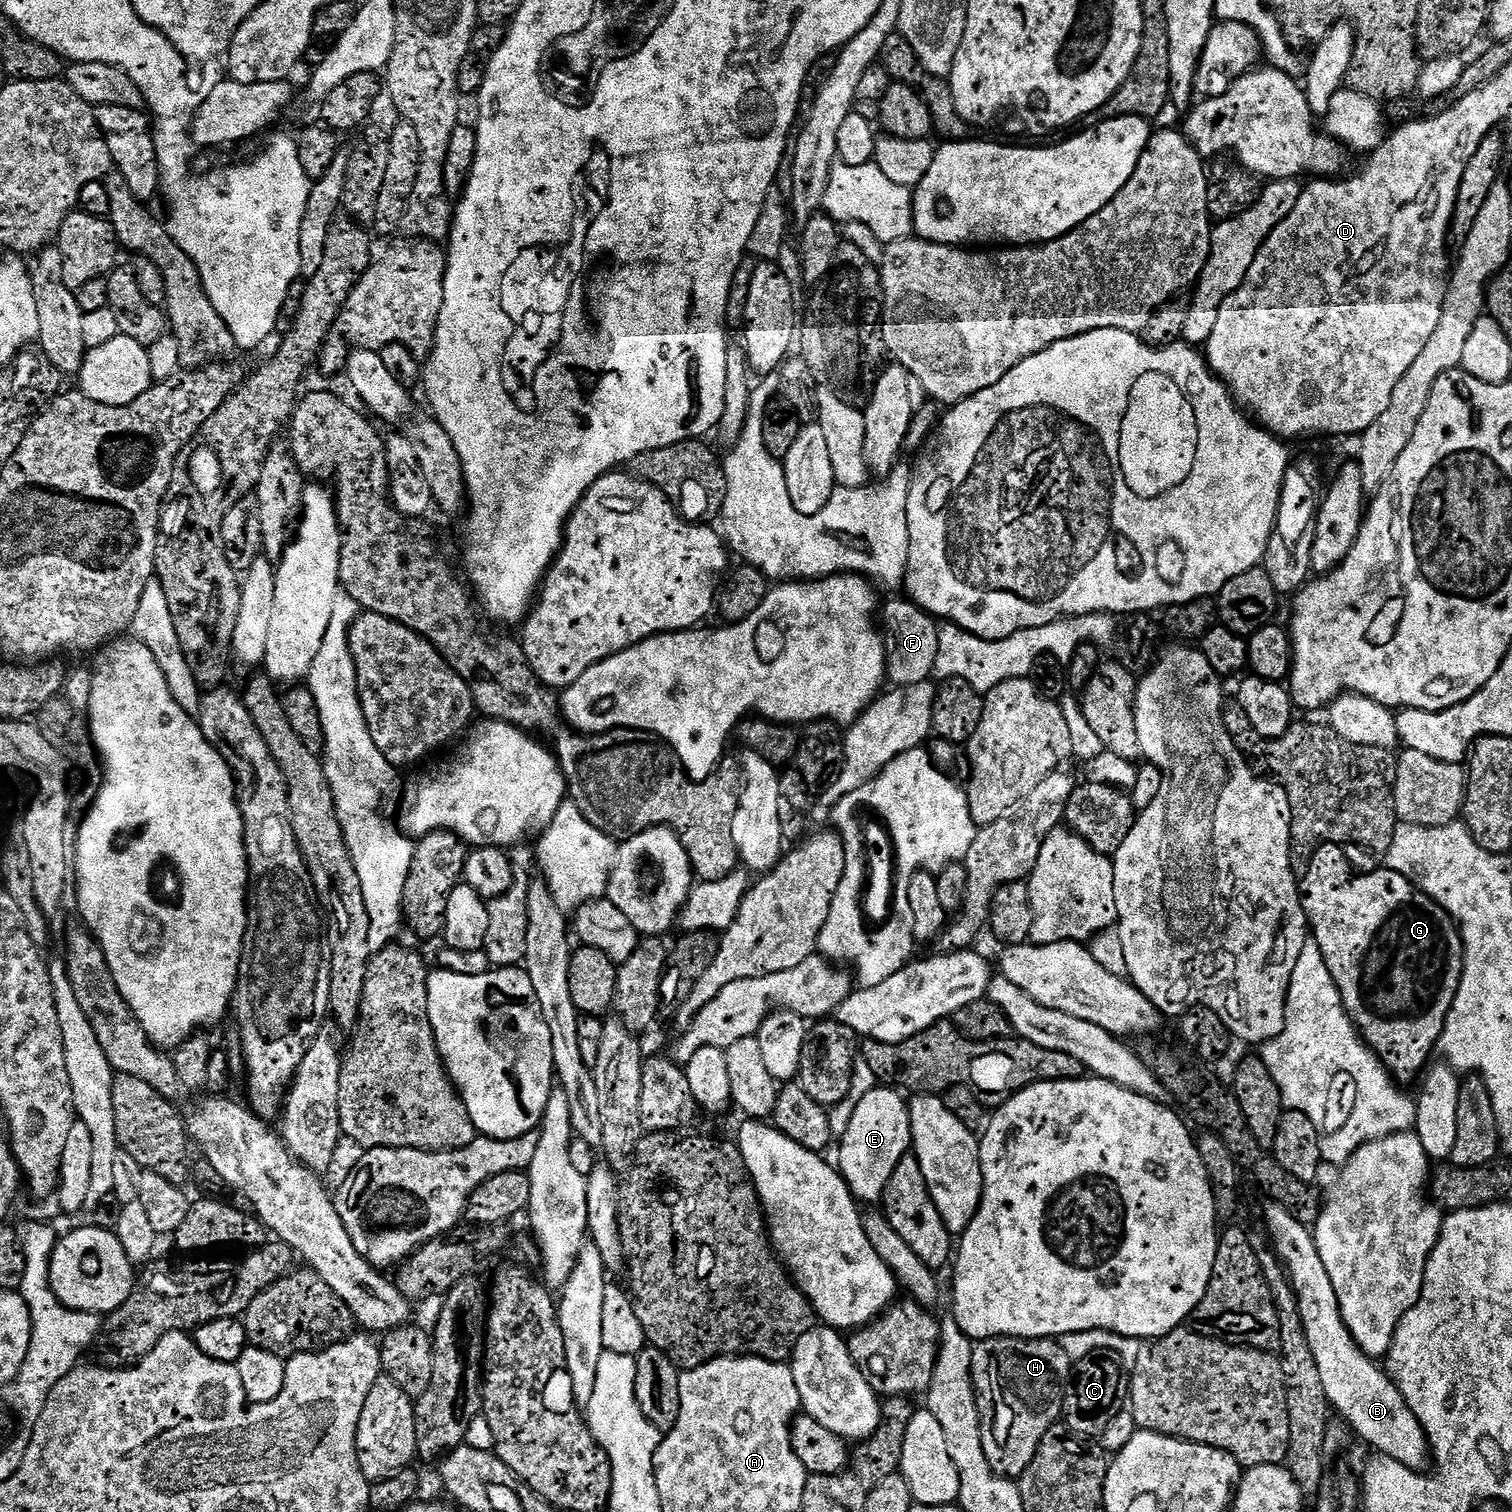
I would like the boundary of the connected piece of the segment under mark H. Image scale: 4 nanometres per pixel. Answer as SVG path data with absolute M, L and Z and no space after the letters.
M1001 1336L989 1339L986 1347L992 1351L992 1400L996 1403L996 1425L992 1428L992 1436L1000 1447L1003 1475L1019 1478L1027 1473L1044 1435L1053 1431L1061 1419L1064 1411L1064 1389L1070 1375L1070 1361L1066 1350L1052 1338L1033 1340L1018 1336Z

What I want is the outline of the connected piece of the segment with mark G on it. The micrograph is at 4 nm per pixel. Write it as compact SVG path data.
M1322 844L1311 853L1312 861L1308 864L1304 876L1299 881L1300 901L1304 904L1304 913L1308 915L1308 926L1311 939L1316 940L1320 947L1318 953L1327 975L1333 984L1340 991L1340 1001L1344 1004L1344 1009L1348 1011L1348 1016L1356 1026L1356 1031L1360 1033L1365 1044L1372 1049L1372 1053L1380 1059L1380 1063L1388 1069L1389 1073L1397 1081L1412 1080L1420 1071L1425 1071L1424 1063L1431 1058L1432 1052L1437 1051L1440 1043L1440 1035L1444 1032L1444 1023L1450 1014L1450 1006L1458 994L1458 986L1462 982L1464 973L1464 937L1460 935L1460 929L1455 920L1449 916L1448 911L1442 905L1436 903L1421 892L1416 885L1411 884L1402 874L1392 872L1387 866L1380 866L1377 872L1355 872L1352 864L1348 861L1345 849L1339 844Z

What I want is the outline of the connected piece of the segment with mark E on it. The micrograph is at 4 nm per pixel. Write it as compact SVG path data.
M877 1086L872 1088L854 1110L854 1116L850 1120L843 1137L838 1140L840 1146L840 1164L838 1171L848 1184L849 1190L857 1201L876 1200L879 1201L884 1195L884 1187L890 1182L890 1174L898 1166L898 1162L903 1156L909 1155L912 1146L912 1127L908 1117L909 1101L903 1100L896 1088L892 1086Z

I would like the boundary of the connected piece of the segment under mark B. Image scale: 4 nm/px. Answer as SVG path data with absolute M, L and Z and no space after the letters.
M1268 1202L1265 1205L1266 1236L1296 1292L1304 1333L1314 1353L1314 1362L1318 1362L1318 1374L1322 1378L1329 1405L1335 1413L1337 1410L1338 1416L1348 1424L1351 1431L1357 1437L1360 1435L1370 1447L1376 1448L1372 1450L1379 1455L1394 1458L1407 1468L1427 1469L1430 1449L1426 1434L1418 1418L1414 1418L1414 1412L1406 1406L1396 1384L1388 1377L1387 1371L1358 1347L1344 1324L1338 1295L1334 1292L1325 1263L1318 1254L1309 1225L1298 1222L1288 1208L1281 1204Z

